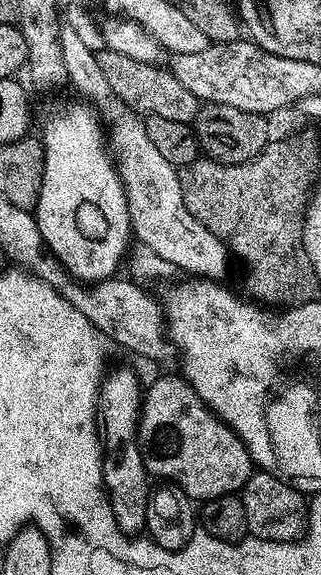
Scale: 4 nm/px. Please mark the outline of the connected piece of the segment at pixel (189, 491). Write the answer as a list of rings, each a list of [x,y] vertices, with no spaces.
[[[181,374],[162,375],[145,388],[138,444],[151,476],[171,479],[169,482],[191,501],[241,492],[256,470],[242,438],[206,406]]]

